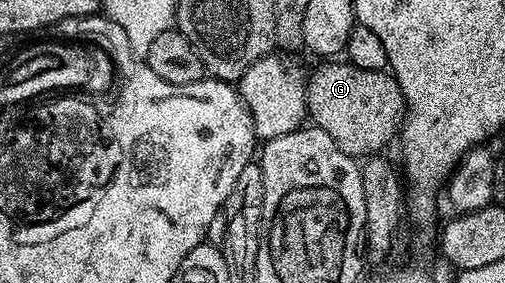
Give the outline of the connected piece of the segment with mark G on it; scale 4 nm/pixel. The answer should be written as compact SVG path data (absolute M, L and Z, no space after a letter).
M329 59L308 74L305 83L305 108L307 117L316 128L327 131L335 139L335 147L354 159L364 159L382 152L389 140L398 136L401 122L405 119L405 100L399 83L389 71L367 71L340 60Z

